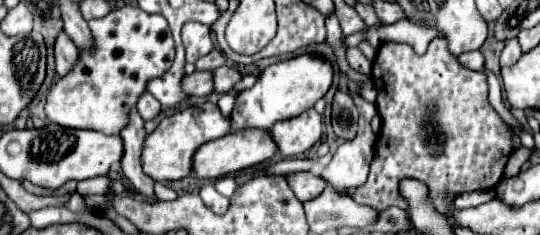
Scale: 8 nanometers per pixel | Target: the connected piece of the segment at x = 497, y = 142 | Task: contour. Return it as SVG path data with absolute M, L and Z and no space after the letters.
M433 38L425 54L417 54L409 44L387 42L379 48L373 62L373 86L377 94L377 110L383 120L381 134L375 144L375 158L369 178L357 190L341 190L353 196L355 202L385 210L389 206L407 208L403 198L397 194L397 182L401 178L417 178L425 182L437 204L443 204L445 194L451 198L463 192L477 192L495 188L503 178L507 156L511 154L511 138L507 124L499 118L487 100L487 74L465 70L457 58L447 52L443 38Z

